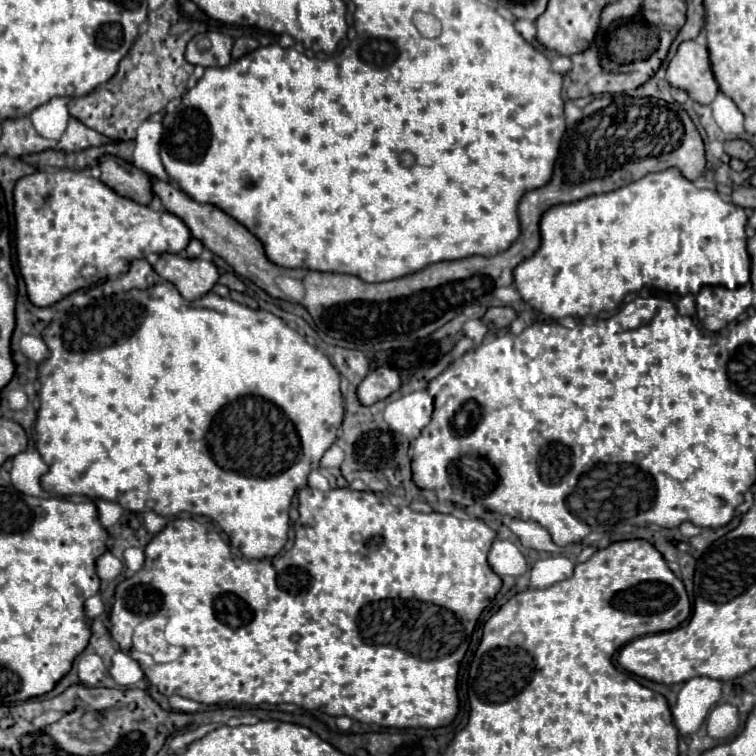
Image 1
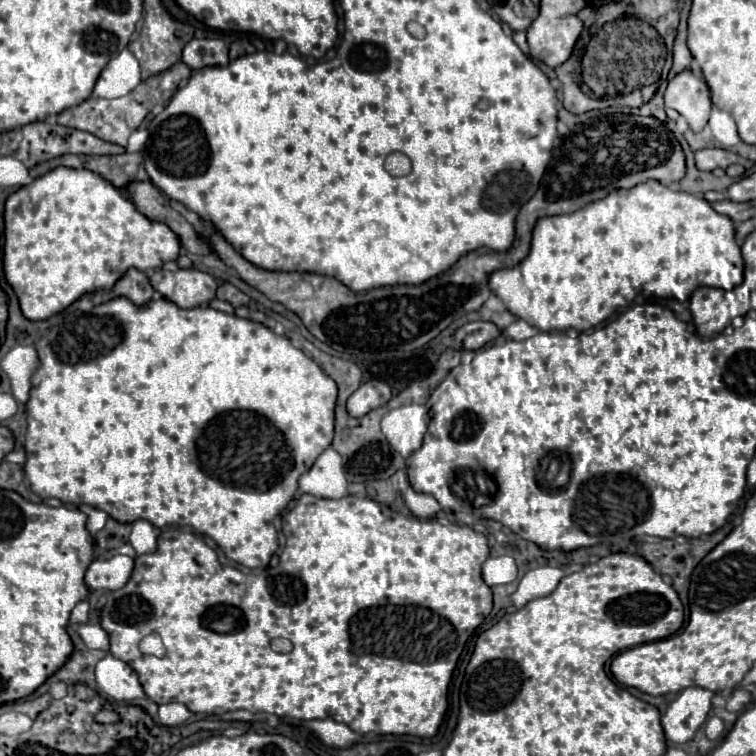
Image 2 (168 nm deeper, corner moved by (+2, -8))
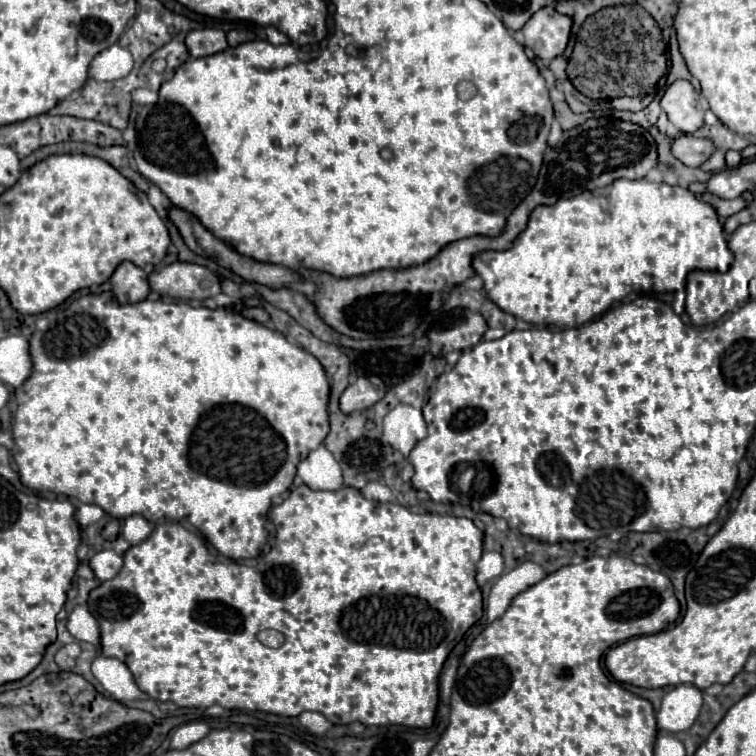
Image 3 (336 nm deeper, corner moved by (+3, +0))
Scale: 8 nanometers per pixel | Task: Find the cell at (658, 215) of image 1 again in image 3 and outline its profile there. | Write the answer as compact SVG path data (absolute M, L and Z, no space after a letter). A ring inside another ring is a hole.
M617 179L609 187L583 191L581 195L559 199L555 205L537 207L527 229L507 251L485 251L473 259L475 273L485 281L487 297L505 313L531 325L577 327L605 313L615 301L631 291L683 291L691 271L721 271L733 263L733 253L723 237L723 225L713 205L701 201L685 187L671 187L647 179Z

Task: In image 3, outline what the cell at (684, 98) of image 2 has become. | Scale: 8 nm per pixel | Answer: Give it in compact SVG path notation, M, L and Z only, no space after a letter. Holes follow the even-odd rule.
M677 79L667 87L661 107L667 111L669 121L675 123L683 133L697 131L703 125L703 115L707 109L701 91L697 91L687 79Z

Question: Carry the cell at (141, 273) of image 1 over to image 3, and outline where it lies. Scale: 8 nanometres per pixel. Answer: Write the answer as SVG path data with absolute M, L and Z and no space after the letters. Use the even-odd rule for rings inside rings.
M129 261L117 267L113 277L109 279L109 285L121 303L137 303L147 299L149 295L147 273Z

